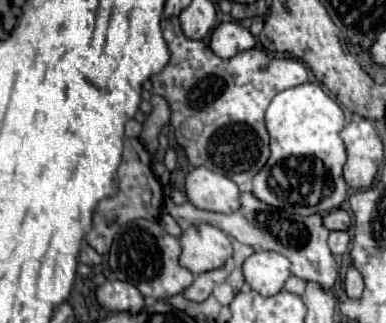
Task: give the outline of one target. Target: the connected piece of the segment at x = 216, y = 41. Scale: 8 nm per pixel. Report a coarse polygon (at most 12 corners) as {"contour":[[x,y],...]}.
{"contour":[[224,22],[210,46],[220,58],[254,48],[256,38],[240,24]]}

